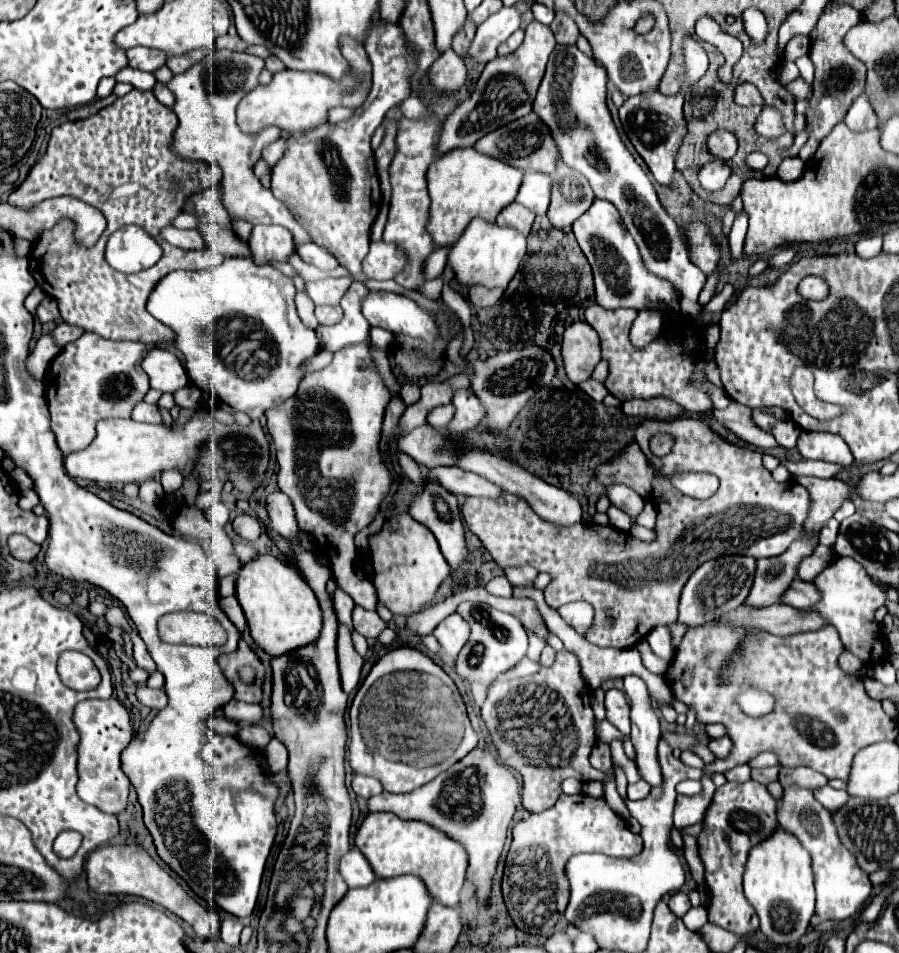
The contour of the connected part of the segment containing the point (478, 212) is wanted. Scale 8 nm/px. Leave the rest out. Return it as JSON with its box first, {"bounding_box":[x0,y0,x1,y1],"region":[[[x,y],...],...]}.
{"bounding_box":[427,148,523,246],"region":[[[455,148],[439,156],[427,170],[427,184],[431,196],[431,218],[427,230],[433,236],[435,246],[453,246],[471,218],[481,216],[485,220],[495,220],[497,214],[511,204],[517,196],[519,184],[523,180],[523,170],[511,168],[493,156],[487,156],[471,148]]]}

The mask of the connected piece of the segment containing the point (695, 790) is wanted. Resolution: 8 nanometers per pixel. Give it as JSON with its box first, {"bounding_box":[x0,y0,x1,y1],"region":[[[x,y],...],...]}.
{"bounding_box":[677,780,701,796],"region":[[[683,780],[679,782],[679,788],[677,788],[677,794],[685,794],[685,796],[695,796],[701,792],[701,784],[695,782],[695,780]]]}

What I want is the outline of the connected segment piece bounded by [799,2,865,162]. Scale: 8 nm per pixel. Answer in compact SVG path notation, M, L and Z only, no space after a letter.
M829 4L827 10L821 14L815 30L811 32L811 60L815 64L815 84L813 84L813 98L811 98L811 104L813 108L819 110L821 114L821 120L813 126L811 130L811 138L807 140L807 144L801 148L799 152L799 158L803 162L807 162L815 150L819 148L819 142L821 138L825 138L831 128L843 120L843 116L847 114L847 108L851 106L851 102L863 92L865 88L865 64L861 60L857 60L849 50L847 46L843 44L843 38L845 34L857 26L859 22L863 22L863 16L861 12L857 12L855 8L847 6L847 4Z

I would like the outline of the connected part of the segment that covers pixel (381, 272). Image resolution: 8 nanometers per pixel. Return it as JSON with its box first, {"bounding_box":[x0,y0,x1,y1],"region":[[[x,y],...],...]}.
{"bounding_box":[363,242,405,280],"region":[[[371,242],[369,254],[363,260],[363,274],[371,280],[389,280],[403,268],[403,264],[405,258],[395,244]]]}

